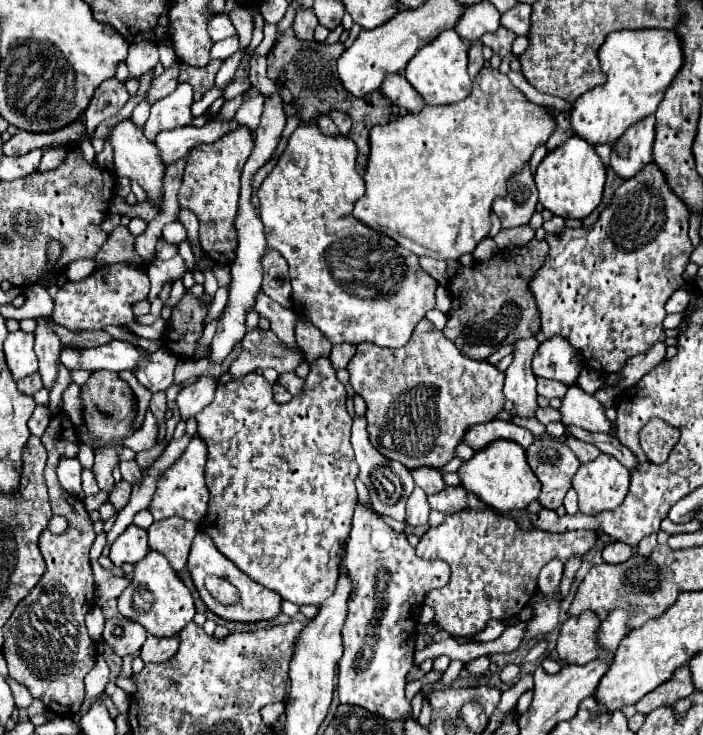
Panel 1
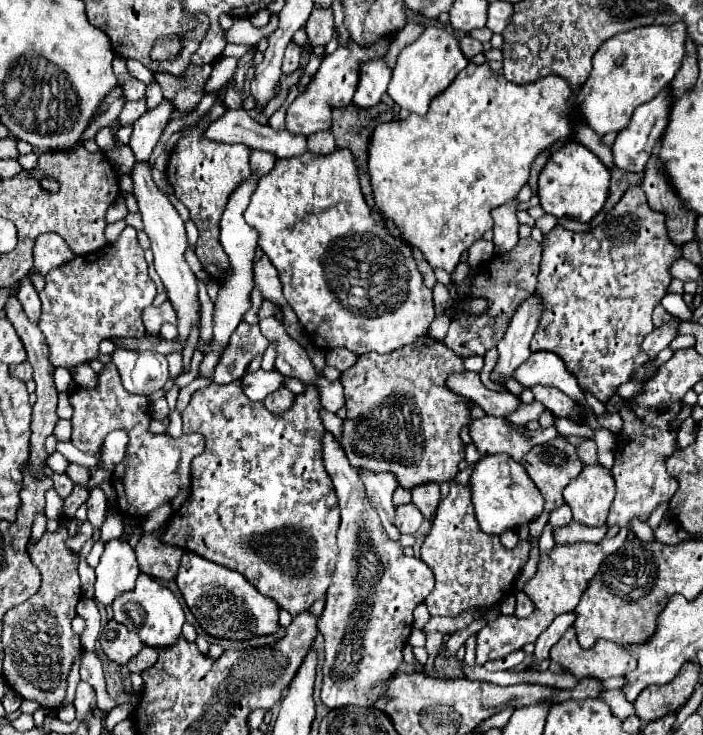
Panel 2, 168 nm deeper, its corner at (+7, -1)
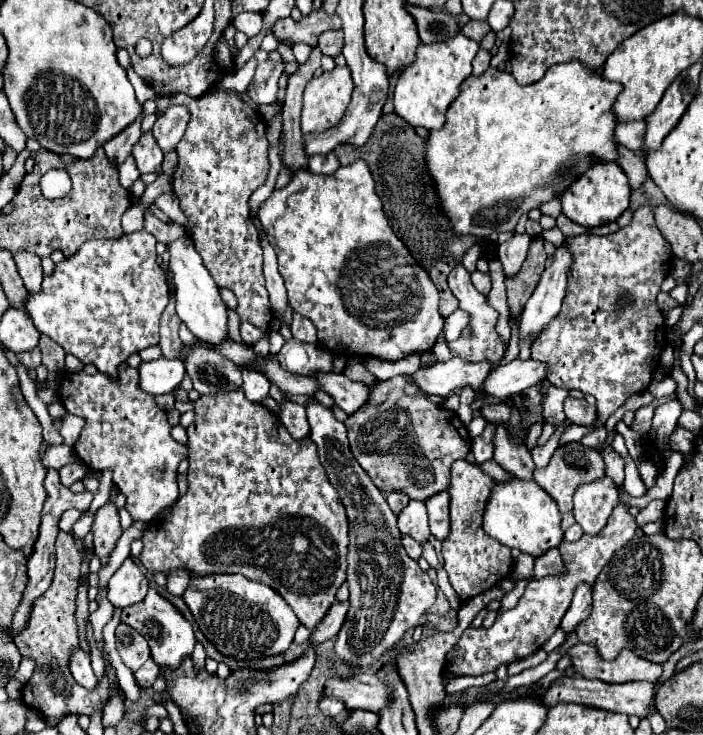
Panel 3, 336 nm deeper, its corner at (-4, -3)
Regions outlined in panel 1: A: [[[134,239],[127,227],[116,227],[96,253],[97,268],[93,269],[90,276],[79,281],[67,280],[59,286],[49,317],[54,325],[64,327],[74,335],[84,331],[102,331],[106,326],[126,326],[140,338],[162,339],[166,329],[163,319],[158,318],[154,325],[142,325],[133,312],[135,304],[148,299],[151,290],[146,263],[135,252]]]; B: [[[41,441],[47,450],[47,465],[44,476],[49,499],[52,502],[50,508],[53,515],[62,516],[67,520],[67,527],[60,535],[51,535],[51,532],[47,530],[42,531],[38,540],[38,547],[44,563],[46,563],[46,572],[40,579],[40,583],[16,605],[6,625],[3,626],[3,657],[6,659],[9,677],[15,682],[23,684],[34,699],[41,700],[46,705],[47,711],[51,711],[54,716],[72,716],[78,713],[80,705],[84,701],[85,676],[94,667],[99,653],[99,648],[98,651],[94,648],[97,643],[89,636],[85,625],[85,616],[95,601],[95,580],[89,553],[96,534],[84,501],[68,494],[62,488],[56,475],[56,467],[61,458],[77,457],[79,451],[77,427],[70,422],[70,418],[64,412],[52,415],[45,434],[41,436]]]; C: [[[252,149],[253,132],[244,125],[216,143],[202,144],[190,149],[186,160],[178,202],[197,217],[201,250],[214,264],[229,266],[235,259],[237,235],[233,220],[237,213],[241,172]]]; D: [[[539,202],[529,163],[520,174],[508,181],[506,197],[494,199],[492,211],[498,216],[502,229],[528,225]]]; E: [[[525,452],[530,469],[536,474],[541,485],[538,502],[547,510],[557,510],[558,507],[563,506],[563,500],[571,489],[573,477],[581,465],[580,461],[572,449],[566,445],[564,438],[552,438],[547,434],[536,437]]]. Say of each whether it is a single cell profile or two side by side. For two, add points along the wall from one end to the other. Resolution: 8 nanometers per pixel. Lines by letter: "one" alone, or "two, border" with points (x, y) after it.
A: two, border (97, 265), (123, 262), (145, 266)
B: one
C: one
D: one
E: one

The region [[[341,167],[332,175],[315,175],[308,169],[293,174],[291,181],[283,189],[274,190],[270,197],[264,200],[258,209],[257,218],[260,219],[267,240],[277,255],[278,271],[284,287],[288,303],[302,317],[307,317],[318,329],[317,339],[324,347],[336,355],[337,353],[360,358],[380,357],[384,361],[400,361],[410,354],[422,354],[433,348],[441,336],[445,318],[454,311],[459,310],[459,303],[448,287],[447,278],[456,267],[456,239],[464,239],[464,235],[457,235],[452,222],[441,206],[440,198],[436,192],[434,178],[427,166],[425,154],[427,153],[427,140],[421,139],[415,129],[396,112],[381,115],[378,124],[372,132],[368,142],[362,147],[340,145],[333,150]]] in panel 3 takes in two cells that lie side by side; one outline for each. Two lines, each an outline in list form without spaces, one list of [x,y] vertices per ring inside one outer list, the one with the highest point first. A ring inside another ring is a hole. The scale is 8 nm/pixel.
[[[393,112],[380,116],[368,142],[362,147],[340,145],[333,153],[341,166],[351,165],[357,159],[367,163],[375,181],[376,195],[383,203],[384,214],[392,231],[404,243],[420,267],[428,272],[432,284],[438,288],[441,318],[447,318],[459,310],[459,303],[448,287],[447,278],[457,266],[456,239],[464,239],[464,235],[455,233],[452,222],[442,209],[434,178],[425,158],[427,140],[421,139],[411,125]]]
[[[364,160],[341,166],[332,175],[300,170],[293,174],[286,187],[274,190],[264,200],[257,218],[277,255],[278,271],[293,313],[314,323],[318,342],[334,355],[380,357],[397,362],[410,354],[429,351],[437,343],[445,320],[439,312],[438,288],[392,231]]]

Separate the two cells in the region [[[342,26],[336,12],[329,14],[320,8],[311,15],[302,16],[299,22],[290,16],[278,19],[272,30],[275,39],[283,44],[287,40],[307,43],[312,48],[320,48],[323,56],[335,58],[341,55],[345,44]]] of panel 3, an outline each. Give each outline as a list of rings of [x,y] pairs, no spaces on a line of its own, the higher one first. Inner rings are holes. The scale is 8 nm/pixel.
[[[325,9],[313,11],[311,15],[302,16],[299,22],[288,16],[276,20],[273,34],[277,41],[292,43],[307,43],[312,48],[318,46],[318,38],[327,31],[342,30],[343,22],[336,12],[329,14]]]
[[[331,30],[320,35],[318,38],[318,48],[321,49],[323,56],[335,58],[337,55],[341,55],[345,39],[343,30]]]

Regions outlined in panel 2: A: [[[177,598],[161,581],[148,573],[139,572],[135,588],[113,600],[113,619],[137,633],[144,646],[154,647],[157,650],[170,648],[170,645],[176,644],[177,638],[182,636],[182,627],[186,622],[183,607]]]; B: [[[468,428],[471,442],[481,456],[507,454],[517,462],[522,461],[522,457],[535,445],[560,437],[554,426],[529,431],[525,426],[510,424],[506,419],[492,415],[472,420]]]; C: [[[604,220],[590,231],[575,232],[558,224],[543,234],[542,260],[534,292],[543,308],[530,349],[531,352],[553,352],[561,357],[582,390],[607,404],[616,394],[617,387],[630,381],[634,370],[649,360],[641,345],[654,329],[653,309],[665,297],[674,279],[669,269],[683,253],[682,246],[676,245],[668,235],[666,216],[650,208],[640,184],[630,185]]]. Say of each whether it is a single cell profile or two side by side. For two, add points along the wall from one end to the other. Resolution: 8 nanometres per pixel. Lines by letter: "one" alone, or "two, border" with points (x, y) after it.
A: one
B: one
C: one

